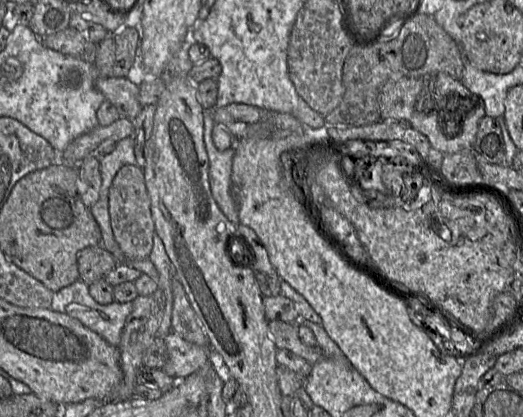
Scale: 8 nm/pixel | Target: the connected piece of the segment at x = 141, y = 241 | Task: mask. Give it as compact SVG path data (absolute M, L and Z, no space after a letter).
M125 165L118 170L109 188L108 208L114 239L125 259L148 259L156 233L144 172L139 166Z

